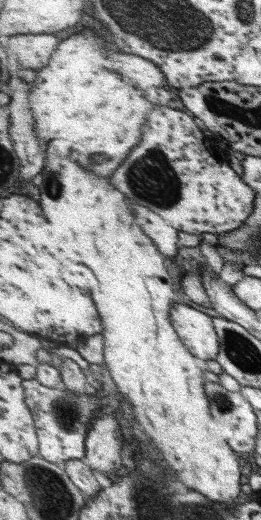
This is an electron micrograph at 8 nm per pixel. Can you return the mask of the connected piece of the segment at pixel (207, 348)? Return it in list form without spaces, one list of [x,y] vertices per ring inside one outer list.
[[[177,303],[170,313],[170,322],[176,328],[186,348],[202,360],[217,360],[220,340],[212,322],[214,314],[194,304]]]

